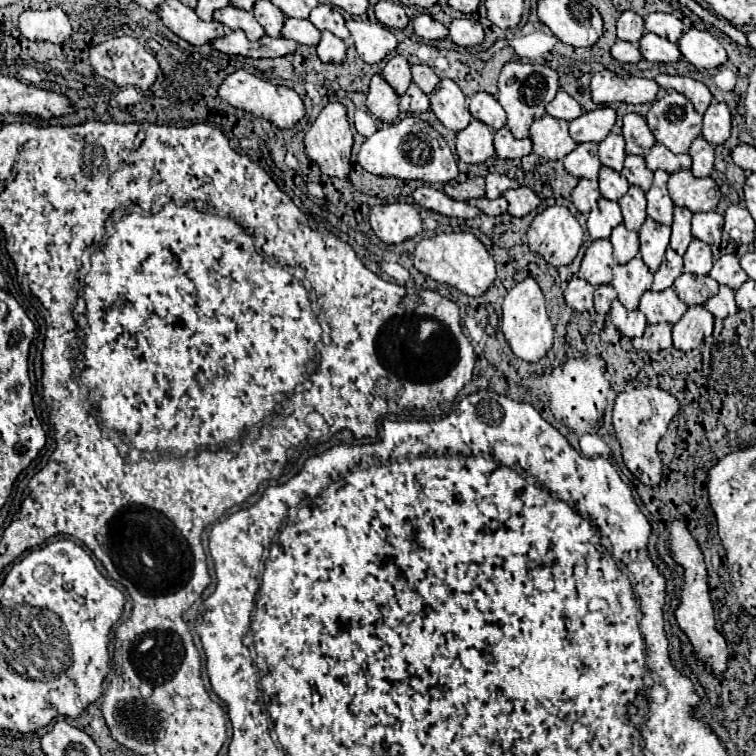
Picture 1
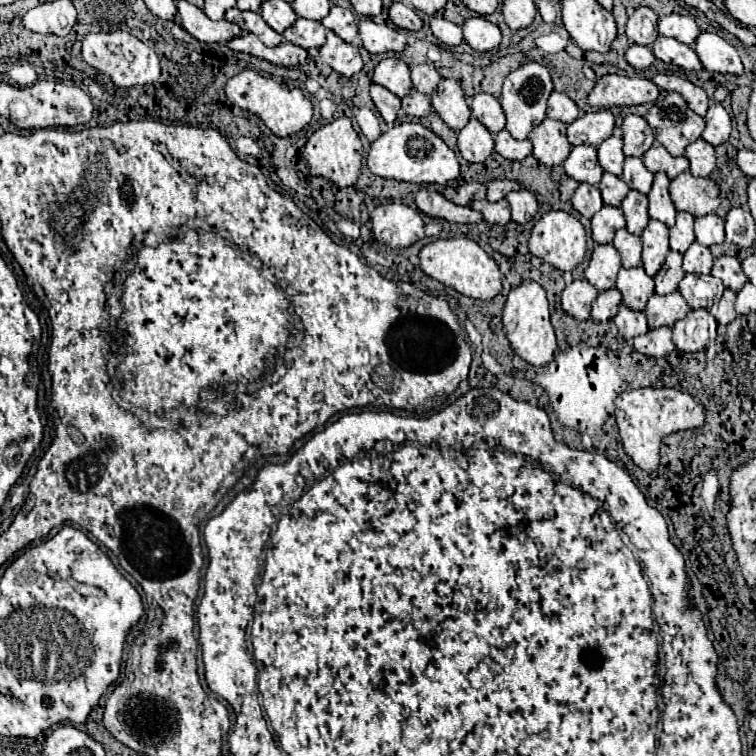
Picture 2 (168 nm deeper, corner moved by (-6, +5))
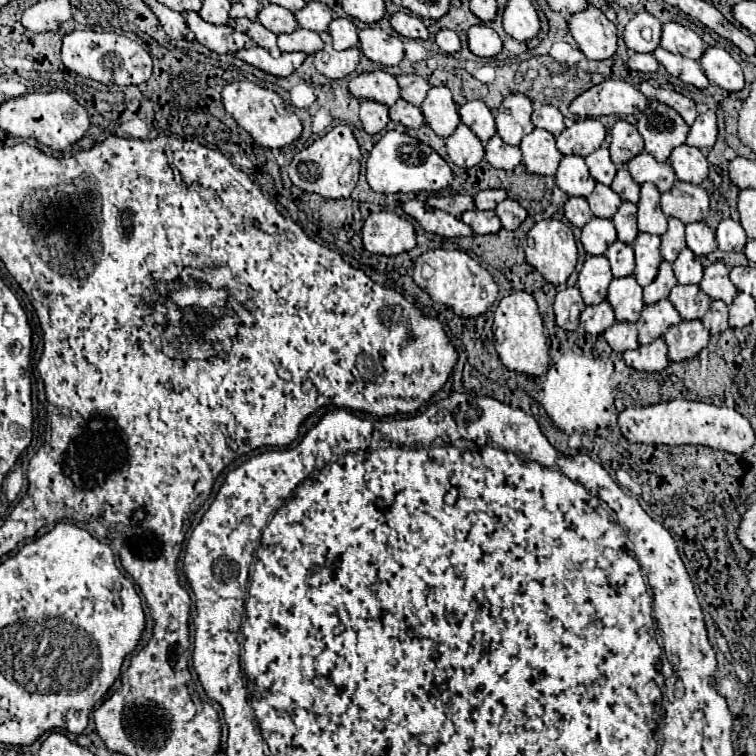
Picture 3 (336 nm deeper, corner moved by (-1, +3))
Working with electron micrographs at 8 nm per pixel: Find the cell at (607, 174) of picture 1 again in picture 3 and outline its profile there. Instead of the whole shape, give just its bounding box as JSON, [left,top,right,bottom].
[588,183,622,219]

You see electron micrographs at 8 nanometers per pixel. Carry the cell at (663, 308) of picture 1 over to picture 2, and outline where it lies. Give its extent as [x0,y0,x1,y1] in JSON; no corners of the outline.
[645,291,689,329]

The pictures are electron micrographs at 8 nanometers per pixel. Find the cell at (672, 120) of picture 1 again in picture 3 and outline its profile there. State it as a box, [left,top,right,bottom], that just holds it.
[636,101,690,163]

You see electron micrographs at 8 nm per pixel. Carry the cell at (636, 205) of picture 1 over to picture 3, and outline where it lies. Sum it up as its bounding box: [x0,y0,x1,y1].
[612,201,638,243]

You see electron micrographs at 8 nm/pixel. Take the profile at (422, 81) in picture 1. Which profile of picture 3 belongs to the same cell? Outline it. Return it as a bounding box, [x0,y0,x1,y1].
[398,73,430,107]

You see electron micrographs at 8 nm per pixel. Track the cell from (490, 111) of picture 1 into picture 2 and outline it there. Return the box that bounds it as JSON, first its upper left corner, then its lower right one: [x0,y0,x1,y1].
[469,93,505,133]

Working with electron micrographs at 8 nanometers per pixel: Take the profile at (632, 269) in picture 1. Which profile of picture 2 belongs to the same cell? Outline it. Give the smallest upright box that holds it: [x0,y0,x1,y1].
[615,265,655,311]

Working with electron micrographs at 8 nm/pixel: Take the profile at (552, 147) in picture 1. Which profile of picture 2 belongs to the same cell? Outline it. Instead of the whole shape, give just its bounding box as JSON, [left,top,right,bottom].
[529,119,571,167]

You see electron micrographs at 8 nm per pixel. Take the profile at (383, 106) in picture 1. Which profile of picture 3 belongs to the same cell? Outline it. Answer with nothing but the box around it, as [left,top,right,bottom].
[360,101,388,135]

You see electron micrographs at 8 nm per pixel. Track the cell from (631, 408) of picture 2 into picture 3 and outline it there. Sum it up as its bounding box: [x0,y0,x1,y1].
[618,399,754,453]

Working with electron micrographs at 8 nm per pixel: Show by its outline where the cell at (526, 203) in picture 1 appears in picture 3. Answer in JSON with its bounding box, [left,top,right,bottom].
[494,199,528,231]

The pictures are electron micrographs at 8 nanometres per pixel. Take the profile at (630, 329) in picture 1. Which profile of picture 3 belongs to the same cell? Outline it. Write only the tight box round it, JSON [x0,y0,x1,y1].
[604,321,638,353]

